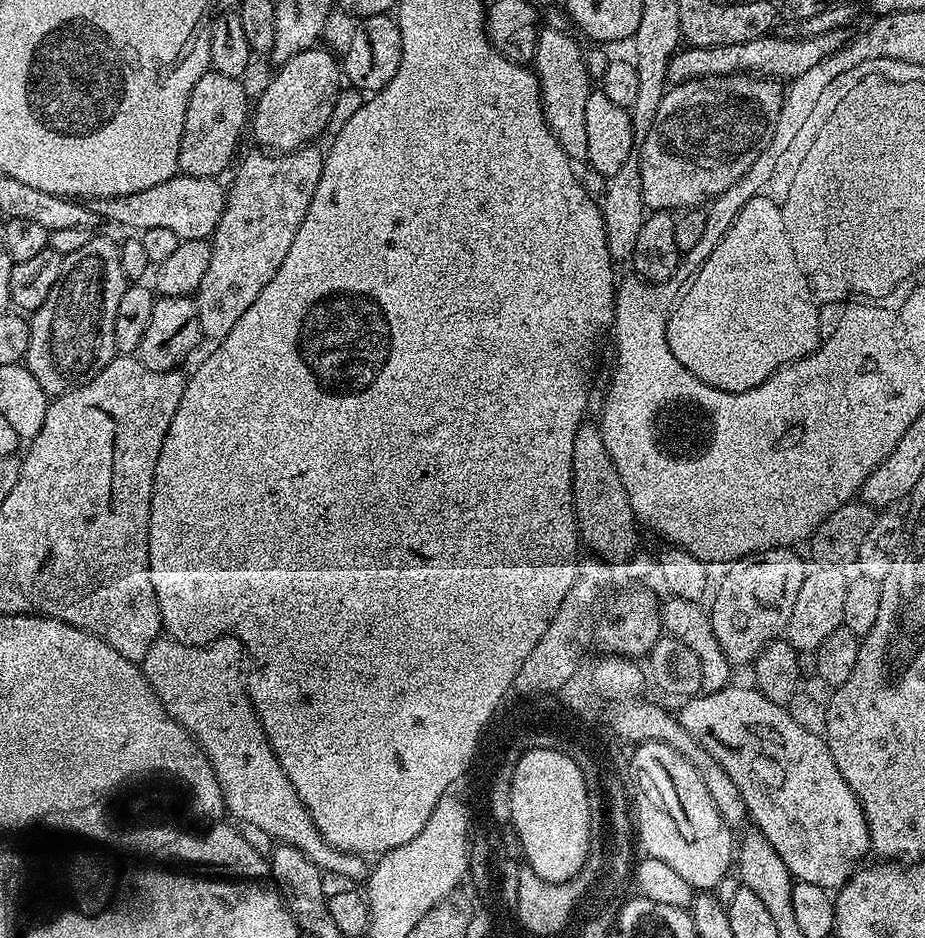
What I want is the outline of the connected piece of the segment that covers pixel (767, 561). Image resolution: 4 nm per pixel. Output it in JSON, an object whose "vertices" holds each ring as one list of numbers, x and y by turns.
{"vertices":[[791,547,770,548,752,556,744,556,740,560,731,561,727,565,727,572,723,576,717,590,715,587,713,604,709,607,711,624,714,626,715,638,722,647,729,661,734,666,753,663,760,652,772,640,777,639,788,627,791,611,794,610,795,599,805,581,808,566,801,556]]}

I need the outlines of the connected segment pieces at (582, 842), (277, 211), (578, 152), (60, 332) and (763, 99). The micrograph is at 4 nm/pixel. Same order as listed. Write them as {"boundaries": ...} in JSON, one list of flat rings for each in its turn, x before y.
{"boundaries":[[[536,752,524,757,518,773,513,773,513,782,506,796,506,808,512,811,512,824,520,839,518,848,525,858,535,865,540,875,550,880,560,880,563,884,578,876,588,854,588,835,590,834,590,814,585,811,585,799,580,774,563,756,552,752]],[[316,146,283,154,255,151,241,162,232,188,230,184,227,189,222,218,210,237,210,264,194,293,200,334,205,341,224,340,238,318,250,310,250,302,262,294,266,282,278,274,278,266,282,266,294,234,306,218,314,190,318,190,318,178,322,178,324,152]],[[541,27,532,66,539,78,540,96,548,128,558,138,559,145,570,160,587,161,586,98,592,91,592,79,588,73,585,49,576,45,574,37,567,36,556,28]],[[93,235,86,246,63,257,62,274,58,274,54,290,50,290,46,302,31,313,29,348,22,360,49,398,86,383,117,355,114,314,126,287,122,262,118,262,119,253,115,239]],[[737,74,735,76,707,76,706,78,698,78,697,80,687,80,681,84,672,84,664,93,661,105,658,106,658,112,654,117,653,126,650,127,646,140,642,142,640,150,640,172,642,178,642,198,645,205,652,210,687,210,697,206,707,205,715,200,718,194,722,194,730,186,734,186,734,182,738,182,738,178,742,178,742,174,746,174,746,170,750,170,750,166,758,164,759,156,763,154,764,147,772,140,772,135,778,132,776,123,780,117,780,111,784,105,785,89,780,88,781,81,776,78,767,76,757,76,755,74]]]}

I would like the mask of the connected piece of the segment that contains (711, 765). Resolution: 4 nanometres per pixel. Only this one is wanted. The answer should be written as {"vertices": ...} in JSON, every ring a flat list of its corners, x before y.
{"vertices":[[636,700,632,706,619,710,619,716,615,721,616,727,621,727,619,736,626,742,632,742,634,745,660,742,670,746,670,750,682,754,682,758,686,758,686,762,690,762,690,766,698,770,698,778,706,782,706,790,710,790,710,798,714,798,714,806,718,806,718,814,722,814,729,828,739,829,739,824,749,819,746,802,737,784,731,780,730,774,726,774,726,770,722,770,722,766,718,766,718,762,714,762,714,758,710,758,710,754,706,754,706,750,702,750,702,746,698,746,698,742,694,742,690,734,686,734,686,730,673,713,671,716,666,709,656,704,642,704,642,701]]}

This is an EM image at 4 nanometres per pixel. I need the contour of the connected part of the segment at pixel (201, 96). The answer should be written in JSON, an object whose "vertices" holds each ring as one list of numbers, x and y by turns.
{"vertices":[[209,71,194,82,190,102,186,106,186,122,182,126,182,142,178,146,177,169,185,176,219,177,228,168,240,135,245,135,250,118,250,96,235,76]]}

